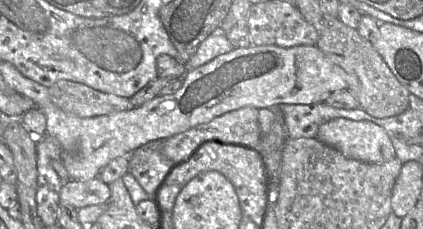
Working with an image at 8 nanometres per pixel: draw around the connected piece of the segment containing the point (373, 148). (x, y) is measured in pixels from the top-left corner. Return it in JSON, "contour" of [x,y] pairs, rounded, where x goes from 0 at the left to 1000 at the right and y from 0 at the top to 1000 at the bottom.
{"contour":[[[785,520],[754,550],[747,603],[856,707],[910,712],[939,686],[908,559],[870,524]]]}

